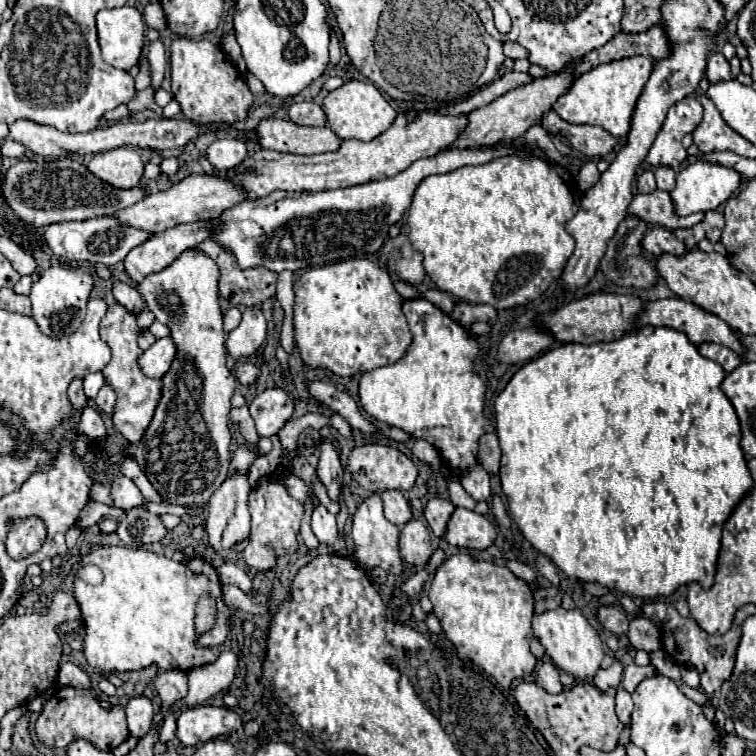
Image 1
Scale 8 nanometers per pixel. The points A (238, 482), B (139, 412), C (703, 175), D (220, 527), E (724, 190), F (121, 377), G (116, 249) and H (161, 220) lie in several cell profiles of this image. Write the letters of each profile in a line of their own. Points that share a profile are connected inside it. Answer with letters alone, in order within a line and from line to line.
A D
B F
C E
G
H

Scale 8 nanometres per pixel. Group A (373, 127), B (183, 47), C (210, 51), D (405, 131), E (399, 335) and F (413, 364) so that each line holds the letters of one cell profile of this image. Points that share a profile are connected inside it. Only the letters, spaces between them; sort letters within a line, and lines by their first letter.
A
B C
D
E
F

